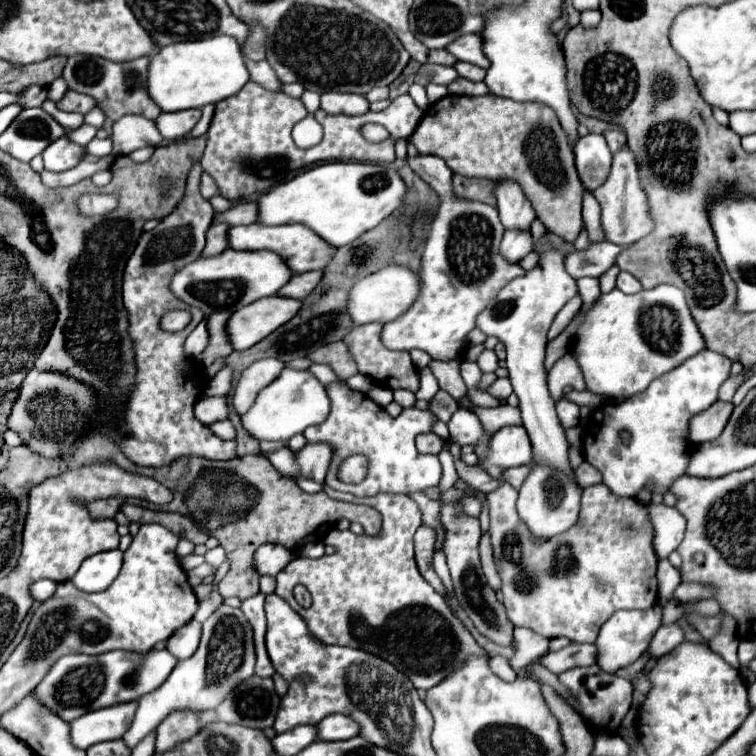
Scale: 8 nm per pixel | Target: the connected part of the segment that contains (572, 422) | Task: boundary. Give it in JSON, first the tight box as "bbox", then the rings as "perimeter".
{"bbox":[557,399,579,429],"perimeter":[[[567,399],[557,401],[557,417],[565,429],[575,427],[579,423],[579,405],[575,405]]]}

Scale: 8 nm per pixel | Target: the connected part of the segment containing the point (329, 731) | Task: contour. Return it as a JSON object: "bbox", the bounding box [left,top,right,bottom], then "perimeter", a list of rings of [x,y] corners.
{"bbox":[315,715,359,741],"perimeter":[[[327,715],[315,727],[321,741],[343,741],[359,735],[359,725],[347,715]]]}

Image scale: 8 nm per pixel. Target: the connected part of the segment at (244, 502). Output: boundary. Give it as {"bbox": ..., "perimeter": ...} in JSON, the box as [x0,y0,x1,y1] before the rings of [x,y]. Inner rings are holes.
{"bbox":[137,455,381,601],"perimeter":[[[261,455],[235,457],[229,461],[185,457],[159,469],[141,467],[137,473],[167,485],[173,493],[169,511],[183,515],[189,511],[189,517],[195,521],[195,525],[221,543],[229,559],[229,571],[219,583],[223,597],[239,597],[243,601],[259,593],[259,575],[255,569],[251,569],[251,565],[253,553],[261,543],[279,543],[285,549],[295,551],[301,547],[301,533],[303,545],[309,541],[321,541],[327,531],[343,517],[361,523],[369,535],[375,535],[381,529],[381,515],[375,509],[367,505],[333,501],[323,491],[309,495],[301,491],[293,479],[277,473],[269,459]],[[213,515],[217,527],[211,531]]]}

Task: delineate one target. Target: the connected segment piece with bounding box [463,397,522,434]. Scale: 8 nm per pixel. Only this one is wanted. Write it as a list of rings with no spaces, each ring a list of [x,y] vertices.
[[[467,397],[463,399],[463,403],[469,405],[469,407],[473,407],[475,415],[479,417],[484,429],[491,434],[496,433],[505,426],[522,425],[519,407],[511,407],[511,405],[505,403],[505,405],[499,405],[495,409],[477,409],[475,405],[471,405],[471,401]]]

